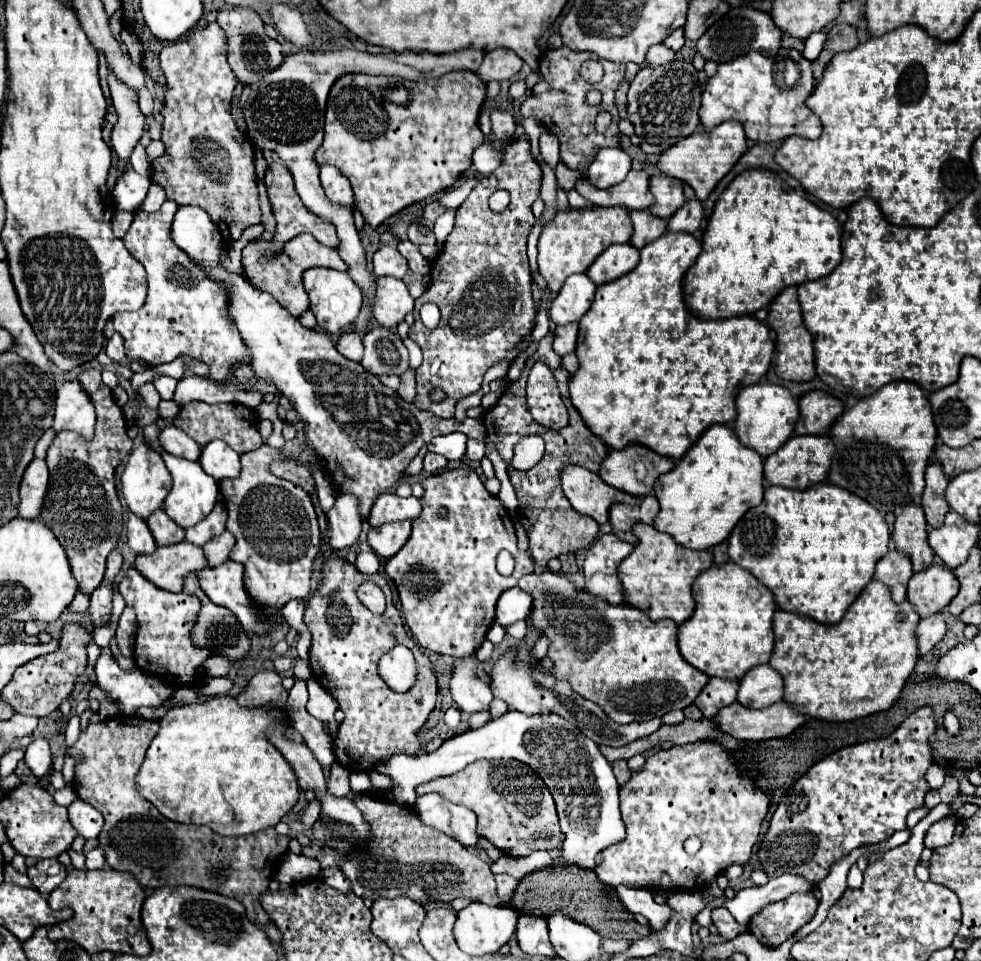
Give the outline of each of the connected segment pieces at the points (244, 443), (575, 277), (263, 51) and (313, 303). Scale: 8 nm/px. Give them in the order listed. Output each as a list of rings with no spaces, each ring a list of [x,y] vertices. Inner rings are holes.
[[[188,402],[186,406],[180,408],[178,416],[174,418],[174,426],[184,430],[200,446],[206,446],[208,442],[220,438],[238,454],[250,452],[262,444],[256,422],[258,422],[256,414],[242,404],[206,404],[206,402]]]
[[[572,274],[566,278],[562,290],[552,300],[550,306],[550,318],[554,324],[570,324],[578,322],[592,306],[594,302],[596,284],[590,282],[590,278],[582,274]]]
[[[242,6],[224,8],[218,12],[216,22],[222,26],[222,30],[228,36],[228,64],[242,84],[258,82],[260,78],[264,78],[268,72],[276,70],[284,62],[286,54],[282,52],[282,44],[266,36],[264,24],[254,10]]]
[[[310,268],[304,272],[304,288],[310,296],[310,310],[316,316],[318,328],[326,330],[328,334],[342,334],[346,332],[358,318],[362,308],[362,292],[354,284],[354,280],[346,272],[330,270],[330,268]]]

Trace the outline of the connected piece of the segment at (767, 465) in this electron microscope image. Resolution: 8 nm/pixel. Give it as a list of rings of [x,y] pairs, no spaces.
[[[792,436],[784,446],[778,448],[778,452],[770,454],[764,460],[764,478],[768,484],[780,484],[786,488],[806,488],[816,482],[824,482],[830,472],[834,456],[834,442],[830,436]]]

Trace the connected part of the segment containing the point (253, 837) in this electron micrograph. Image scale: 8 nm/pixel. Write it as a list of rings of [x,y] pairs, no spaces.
[[[120,714],[90,724],[68,750],[70,756],[82,756],[82,760],[76,762],[72,784],[78,798],[104,814],[106,824],[98,840],[104,848],[106,862],[114,870],[132,872],[144,888],[196,886],[236,898],[244,904],[250,922],[256,926],[272,924],[260,906],[260,894],[268,890],[274,870],[280,864],[278,860],[288,854],[290,836],[280,836],[274,828],[266,828],[248,836],[228,838],[212,832],[210,826],[178,824],[162,816],[158,808],[136,790],[136,774],[158,730],[160,724],[156,720]]]

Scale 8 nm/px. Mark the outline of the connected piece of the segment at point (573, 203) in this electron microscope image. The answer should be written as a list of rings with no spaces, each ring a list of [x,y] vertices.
[[[568,190],[568,202],[570,202],[570,208],[574,210],[584,210],[584,208],[594,208],[594,204],[590,200],[586,200],[584,196],[578,194],[578,190]]]

